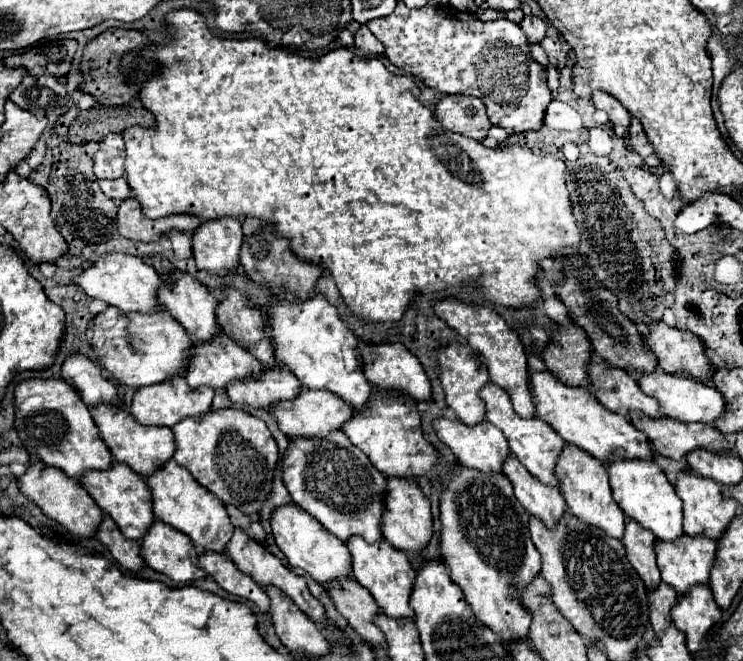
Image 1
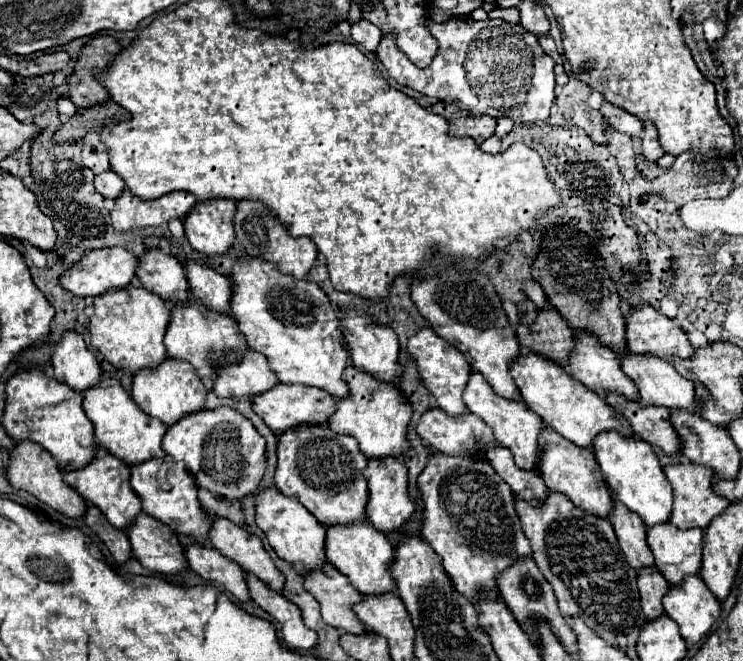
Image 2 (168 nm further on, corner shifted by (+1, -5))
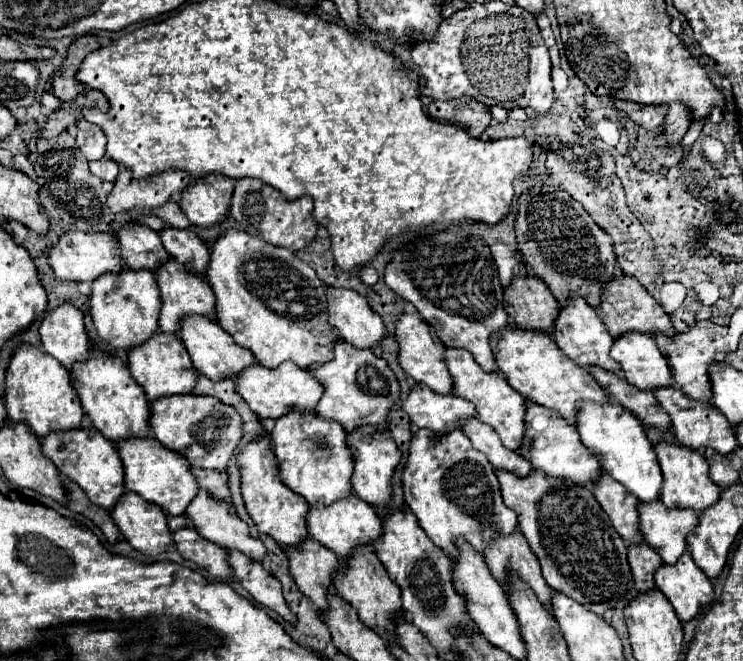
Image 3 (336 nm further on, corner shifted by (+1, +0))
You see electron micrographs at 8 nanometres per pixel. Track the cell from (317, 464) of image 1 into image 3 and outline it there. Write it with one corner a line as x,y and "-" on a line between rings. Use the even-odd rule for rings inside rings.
291,411
275,421
271,437
273,451
279,461
281,481
295,493
303,495
309,505
331,505
351,495
351,475
355,459
351,447
347,445
347,433
337,421
321,419
313,411

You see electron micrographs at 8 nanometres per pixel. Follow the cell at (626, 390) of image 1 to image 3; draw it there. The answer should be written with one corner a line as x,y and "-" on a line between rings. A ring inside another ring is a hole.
573,297
573,301
569,301
569,305
561,307
561,313
559,313
557,323
555,323
553,339
559,345
559,349
579,367
597,365
597,367
601,367
605,371
611,371
611,373
621,371
621,365
617,365
609,357
609,351
611,351
615,339
607,333
601,315
593,307
585,305
585,301
581,301
581,297

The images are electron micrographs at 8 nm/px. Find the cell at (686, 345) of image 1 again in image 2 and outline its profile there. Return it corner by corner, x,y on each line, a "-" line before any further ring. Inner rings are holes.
637,306
637,308
631,308
627,318
625,318
625,340
627,340
627,350
633,352
633,354
655,354
659,358
673,358
673,356
679,356
679,358
691,358
693,356
693,346
689,344
685,332
681,330
681,326
659,314
653,306

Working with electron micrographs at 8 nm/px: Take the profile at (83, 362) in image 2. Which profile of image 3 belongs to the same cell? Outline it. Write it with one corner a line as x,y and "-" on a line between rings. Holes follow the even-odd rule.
69,303
45,315
39,335
43,349
69,371
73,363
89,359
91,345
83,327
83,313

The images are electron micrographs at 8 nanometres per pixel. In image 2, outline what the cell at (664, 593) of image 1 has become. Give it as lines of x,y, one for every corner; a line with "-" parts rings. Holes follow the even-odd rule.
641,568
637,570
637,586
641,594
641,608
647,618
657,618
663,614
663,596
669,590
669,582
665,576
655,568

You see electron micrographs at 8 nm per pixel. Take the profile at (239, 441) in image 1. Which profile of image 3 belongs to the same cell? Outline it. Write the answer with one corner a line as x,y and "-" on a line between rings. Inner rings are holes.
165,397
153,407
153,435
171,451
187,457
193,467
225,473
235,463
237,445
243,437
243,419
233,405
225,405
215,397

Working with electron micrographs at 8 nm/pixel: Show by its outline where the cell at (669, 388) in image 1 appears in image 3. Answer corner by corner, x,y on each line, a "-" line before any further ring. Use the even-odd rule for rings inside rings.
625,333
615,339
611,357
623,367
625,381
643,391
673,387
669,363
661,355
655,337
643,333

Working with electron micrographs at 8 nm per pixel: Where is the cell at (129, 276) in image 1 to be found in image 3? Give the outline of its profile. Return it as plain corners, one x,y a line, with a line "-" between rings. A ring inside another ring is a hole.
69,231
63,233
59,243
49,253
49,265
55,275
63,281
95,281
103,273
121,273
123,263
119,255
119,241
107,233
83,233
83,231

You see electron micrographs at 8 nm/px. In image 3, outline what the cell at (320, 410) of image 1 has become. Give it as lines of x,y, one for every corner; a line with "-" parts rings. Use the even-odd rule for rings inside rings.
255,365
255,369
245,369
245,373
237,375
237,391
249,403
249,407
261,419
279,419
289,411
313,411
323,395
323,385
305,369
297,369
297,365
279,365
277,369
269,369
263,365

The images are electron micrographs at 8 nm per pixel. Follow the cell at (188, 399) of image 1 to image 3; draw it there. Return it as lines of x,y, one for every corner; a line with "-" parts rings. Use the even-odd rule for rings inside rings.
157,331
157,337
153,337
149,345
141,345
141,349
133,349
133,353
129,353
129,371
133,379
145,389
149,403
167,395
193,393
199,377
199,371
193,367
183,341
173,341
173,337
165,337
161,331

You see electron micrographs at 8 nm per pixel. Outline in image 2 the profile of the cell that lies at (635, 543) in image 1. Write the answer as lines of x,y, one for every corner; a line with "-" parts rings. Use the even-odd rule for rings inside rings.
615,500
613,510
609,512
609,522
613,524
619,546
629,566
633,566
635,570
643,566
653,566
653,552
647,546
647,528
641,518

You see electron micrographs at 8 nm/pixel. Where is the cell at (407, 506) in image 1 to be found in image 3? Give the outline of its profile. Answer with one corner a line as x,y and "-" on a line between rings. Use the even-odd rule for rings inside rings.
357,429
347,435
347,445
353,449
355,469
351,477
353,491
371,507
387,507
393,495
393,473
401,461
401,451
389,433
377,429

